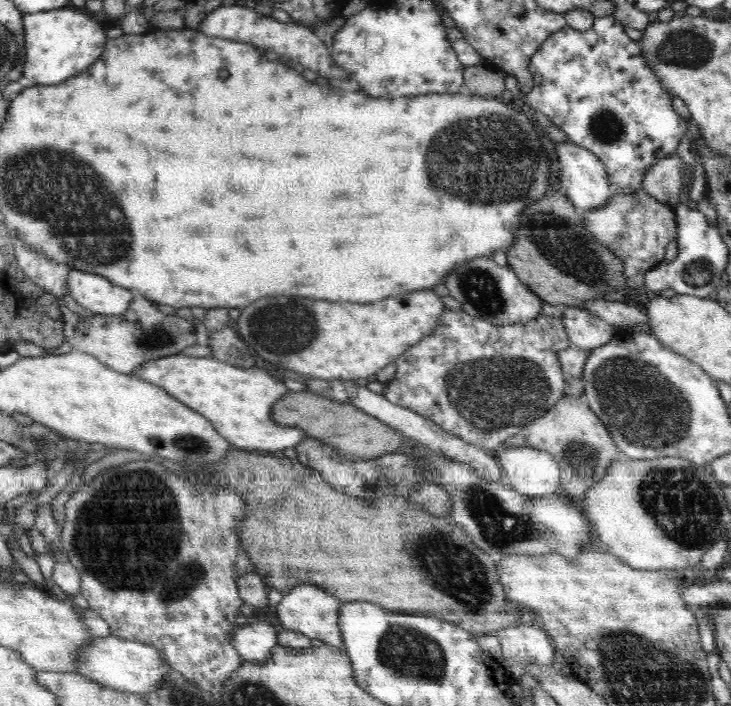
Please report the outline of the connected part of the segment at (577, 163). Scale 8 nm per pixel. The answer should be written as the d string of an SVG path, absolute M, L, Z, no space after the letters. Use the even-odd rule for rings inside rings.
M558 142L554 146L559 155L559 163L556 164L559 168L559 175L556 176L557 190L566 195L581 212L596 211L606 206L615 196L607 164L596 153L574 143Z

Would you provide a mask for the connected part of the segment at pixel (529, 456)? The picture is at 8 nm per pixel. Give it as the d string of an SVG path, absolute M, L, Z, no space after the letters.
M502 447L497 454L506 485L520 495L540 498L558 489L561 471L549 452L528 447Z

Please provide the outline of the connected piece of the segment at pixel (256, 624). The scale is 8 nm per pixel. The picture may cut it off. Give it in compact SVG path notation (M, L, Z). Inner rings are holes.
M251 620L242 626L232 626L228 639L235 645L243 661L264 661L272 648L278 646L278 632L266 621ZM232 633L232 636L229 634Z

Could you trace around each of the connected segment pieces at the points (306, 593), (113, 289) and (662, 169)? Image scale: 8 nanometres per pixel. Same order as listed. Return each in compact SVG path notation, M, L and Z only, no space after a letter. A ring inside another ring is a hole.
M299 584L298 587L292 588L291 592L284 595L276 608L276 614L285 629L301 632L310 639L318 638L326 645L340 649L343 648L343 631L339 625L341 606L342 602L339 598L324 592L323 588L316 588L316 585Z
M72 269L67 278L72 298L96 315L119 315L127 311L136 292L112 283L99 273Z
M678 154L659 160L654 167L647 168L643 178L644 192L656 200L674 207L688 193L688 169Z

